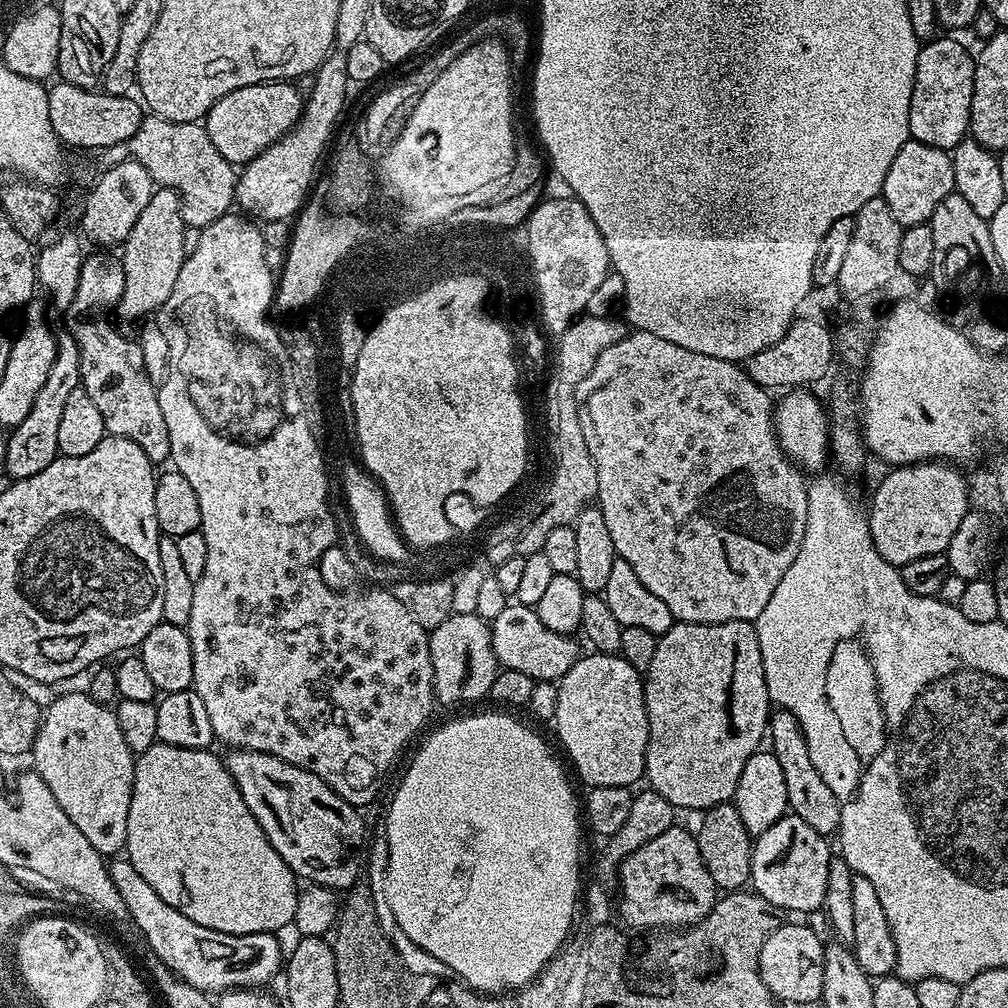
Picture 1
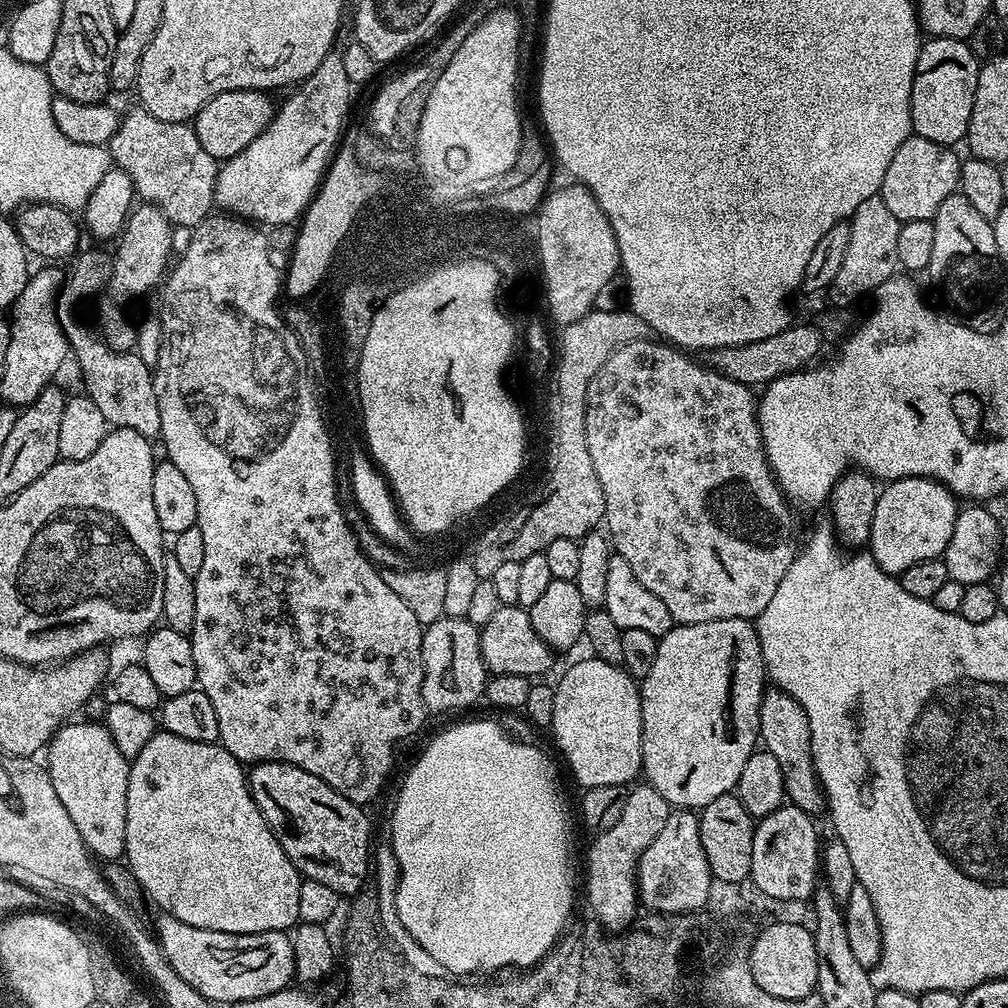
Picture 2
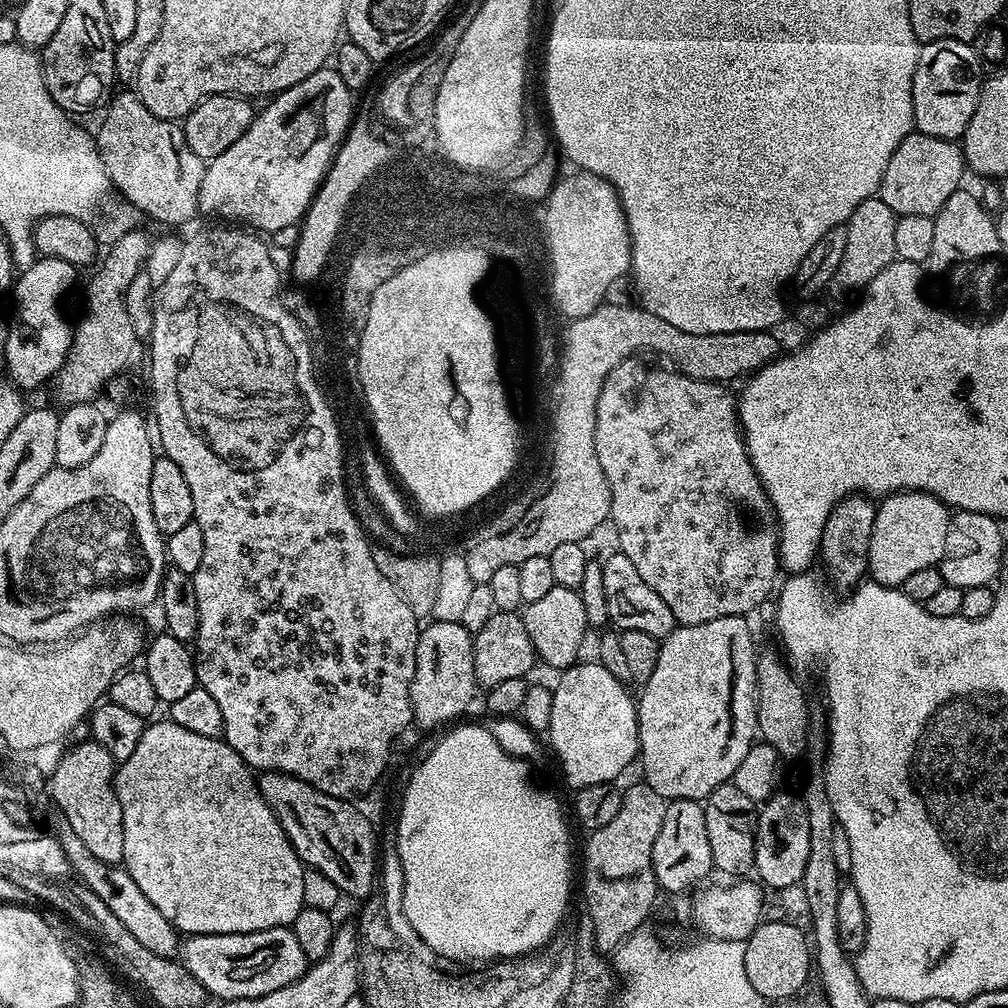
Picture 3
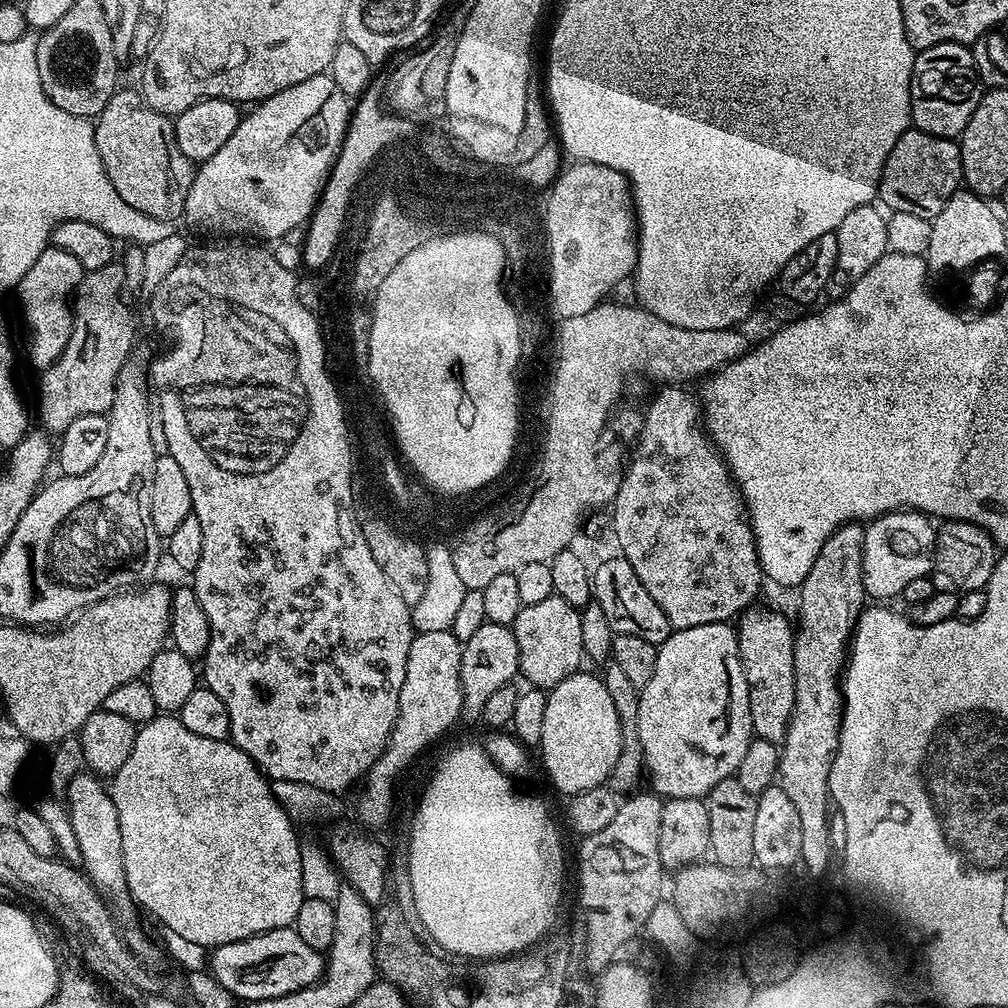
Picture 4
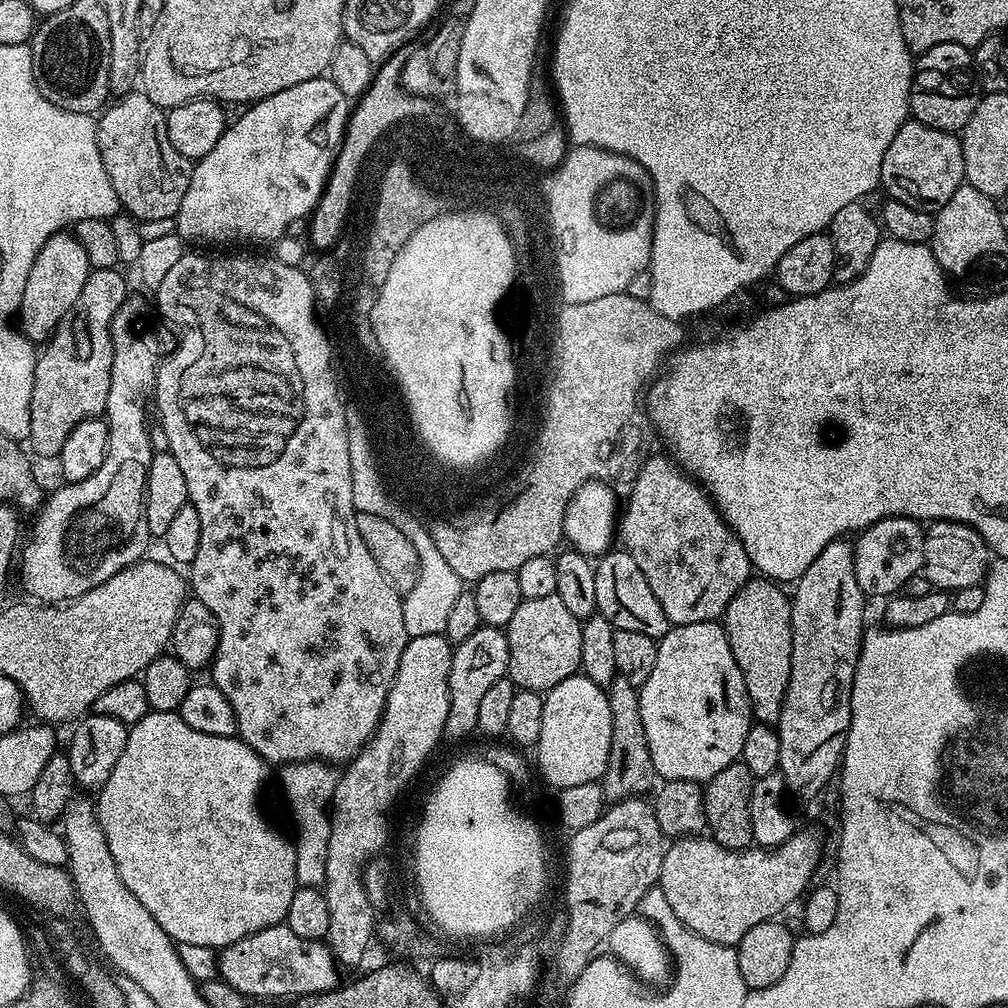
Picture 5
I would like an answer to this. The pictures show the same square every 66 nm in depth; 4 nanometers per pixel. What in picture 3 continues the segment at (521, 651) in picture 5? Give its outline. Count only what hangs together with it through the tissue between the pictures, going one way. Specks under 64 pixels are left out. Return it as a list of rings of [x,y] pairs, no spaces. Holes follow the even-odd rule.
[[[559,586],[550,589],[543,598],[523,605],[522,619],[541,665],[549,664],[555,670],[563,670],[581,659],[580,647],[583,646],[584,635],[589,634],[590,627],[577,589]]]

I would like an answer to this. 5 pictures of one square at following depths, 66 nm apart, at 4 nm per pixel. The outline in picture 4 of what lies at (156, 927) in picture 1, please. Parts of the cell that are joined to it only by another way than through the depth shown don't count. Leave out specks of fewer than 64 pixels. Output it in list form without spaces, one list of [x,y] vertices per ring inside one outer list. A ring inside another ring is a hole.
[[[295,927],[275,928],[238,942],[220,944],[210,952],[210,974],[241,1002],[278,998],[315,984],[324,973],[325,963],[317,949],[298,938]]]

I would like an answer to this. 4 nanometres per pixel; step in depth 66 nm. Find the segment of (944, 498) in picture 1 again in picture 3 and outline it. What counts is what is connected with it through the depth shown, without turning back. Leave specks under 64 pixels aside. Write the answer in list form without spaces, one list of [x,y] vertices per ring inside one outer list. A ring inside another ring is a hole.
[[[893,492],[879,501],[874,530],[870,534],[870,550],[868,551],[867,575],[877,584],[885,584],[887,588],[900,588],[910,574],[918,570],[926,570],[939,565],[946,550],[946,538],[950,523],[950,509],[938,498],[928,492]]]

